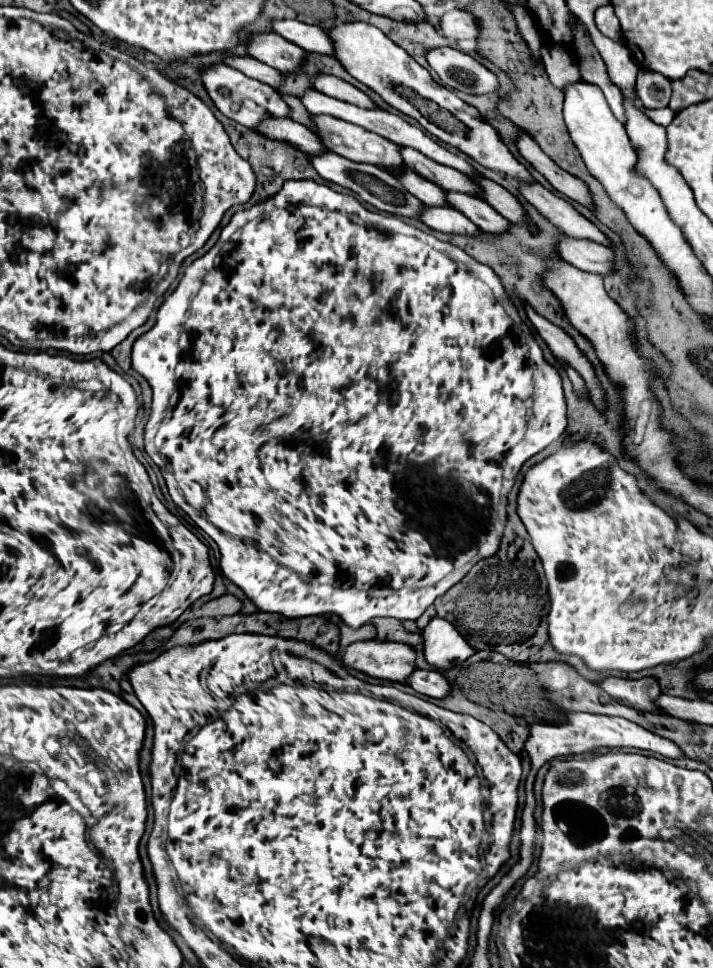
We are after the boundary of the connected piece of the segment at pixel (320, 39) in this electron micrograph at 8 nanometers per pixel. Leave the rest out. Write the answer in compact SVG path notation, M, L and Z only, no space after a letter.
M282 19L274 21L274 31L282 35L284 39L300 45L302 49L310 53L320 53L320 55L332 55L334 57L334 41L330 35L318 27L318 25L308 25L302 21L292 21L292 19Z

